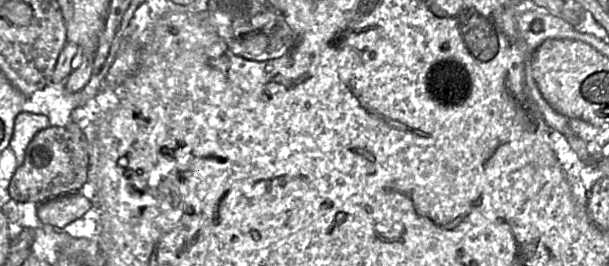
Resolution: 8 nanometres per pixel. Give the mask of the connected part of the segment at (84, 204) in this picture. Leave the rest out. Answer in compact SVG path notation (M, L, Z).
M75 193L39 204L37 215L43 224L64 230L67 225L82 218L90 208L90 200Z

